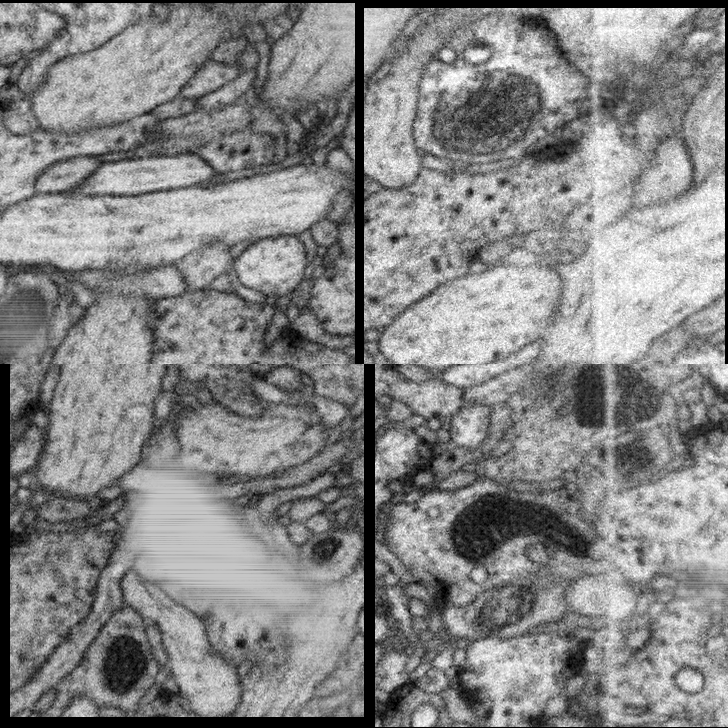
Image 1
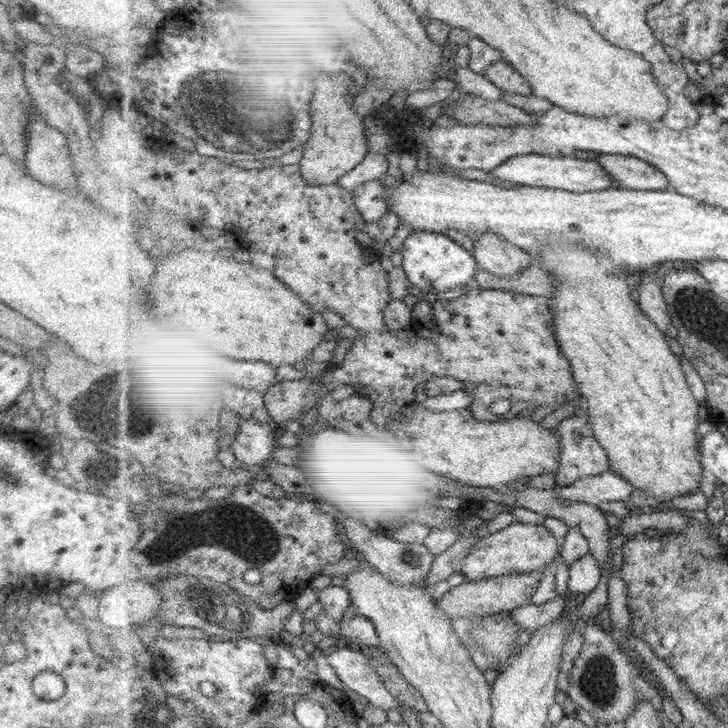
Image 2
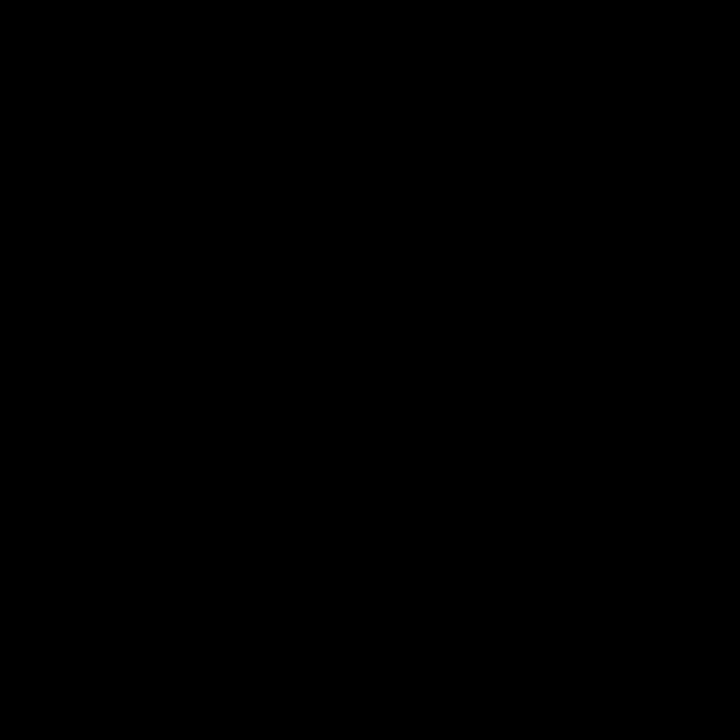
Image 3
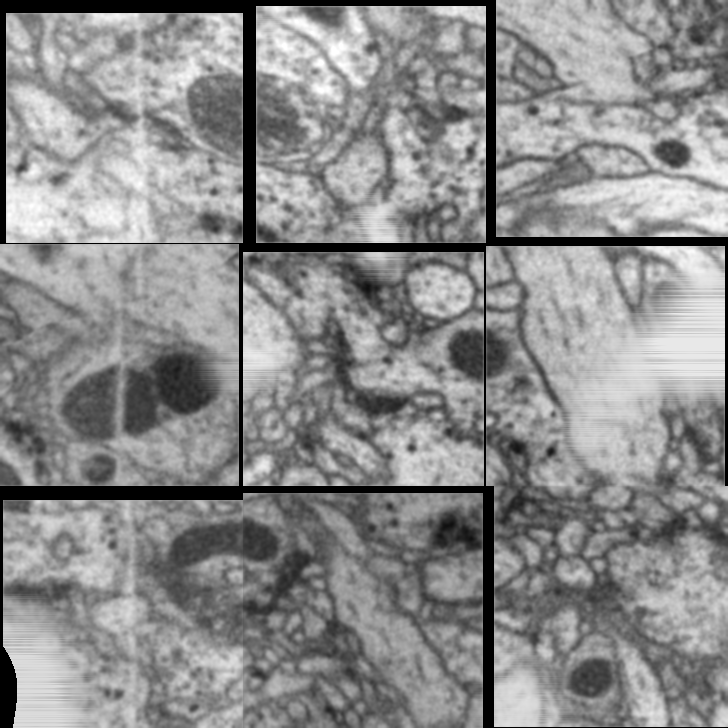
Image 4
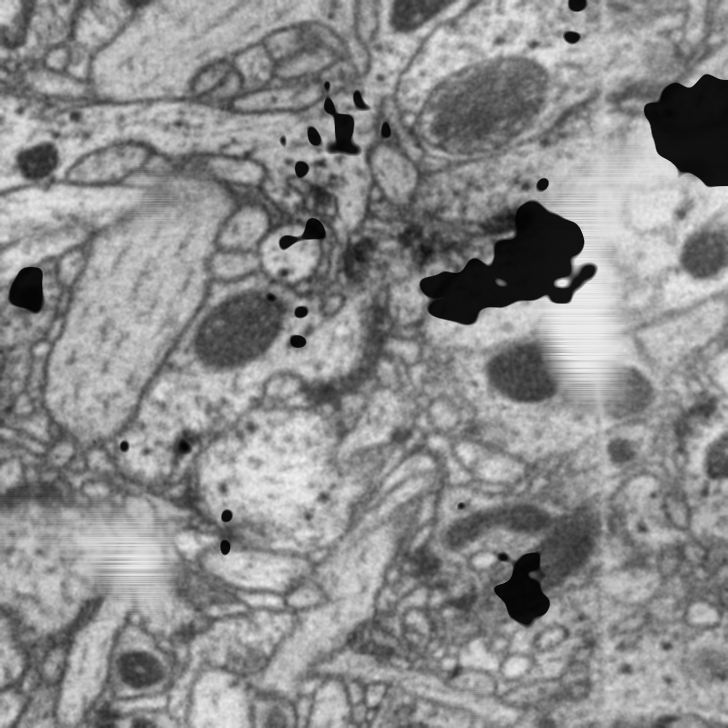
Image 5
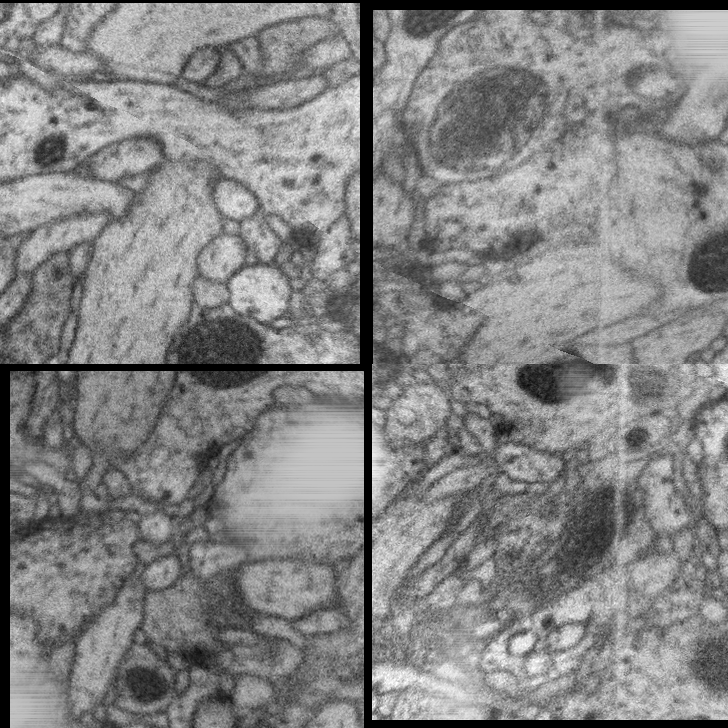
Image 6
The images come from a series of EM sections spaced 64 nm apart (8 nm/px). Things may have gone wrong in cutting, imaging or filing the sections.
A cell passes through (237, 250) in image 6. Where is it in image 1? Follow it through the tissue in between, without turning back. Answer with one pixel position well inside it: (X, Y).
(202, 268)

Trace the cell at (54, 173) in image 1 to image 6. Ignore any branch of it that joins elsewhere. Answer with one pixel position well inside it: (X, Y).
(140, 155)

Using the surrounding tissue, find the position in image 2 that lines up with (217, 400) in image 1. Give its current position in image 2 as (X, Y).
(521, 406)

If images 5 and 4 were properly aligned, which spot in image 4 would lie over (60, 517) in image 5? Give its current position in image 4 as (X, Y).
(661, 545)

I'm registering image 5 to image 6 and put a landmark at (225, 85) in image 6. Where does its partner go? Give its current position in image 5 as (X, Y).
(234, 93)

